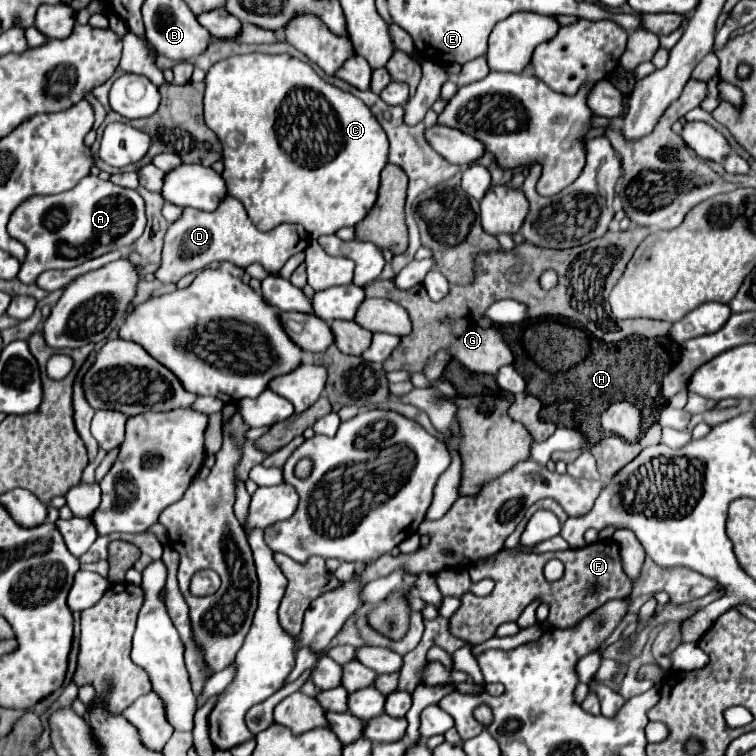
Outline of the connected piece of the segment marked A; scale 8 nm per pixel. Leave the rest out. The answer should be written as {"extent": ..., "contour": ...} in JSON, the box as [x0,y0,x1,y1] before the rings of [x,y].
{"extent":[9,176,145,284],"contour":[[[87,176],[73,190],[29,198],[9,220],[9,234],[25,244],[27,256],[19,270],[23,284],[33,284],[45,270],[65,270],[121,246],[131,246],[145,228],[145,202],[137,190],[115,186],[97,176]]]}

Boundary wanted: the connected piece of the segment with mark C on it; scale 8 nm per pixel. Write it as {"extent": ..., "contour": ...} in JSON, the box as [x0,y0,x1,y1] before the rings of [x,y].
{"extent":[205,54,389,238],"contour":[[[289,54],[231,56],[231,58],[221,60],[215,66],[211,66],[211,70],[207,72],[205,84],[207,84],[207,90],[205,90],[205,124],[219,136],[221,146],[223,146],[223,164],[225,164],[223,178],[227,182],[229,196],[243,202],[249,218],[253,220],[253,224],[261,232],[273,230],[275,226],[285,224],[285,222],[293,222],[293,224],[301,224],[313,238],[319,238],[323,234],[335,234],[339,228],[355,226],[371,212],[371,208],[375,206],[377,196],[379,196],[381,170],[389,162],[389,140],[387,140],[381,124],[377,124],[371,110],[357,96],[353,96],[351,92],[343,92],[341,88],[325,82],[307,62],[293,58]]]}

